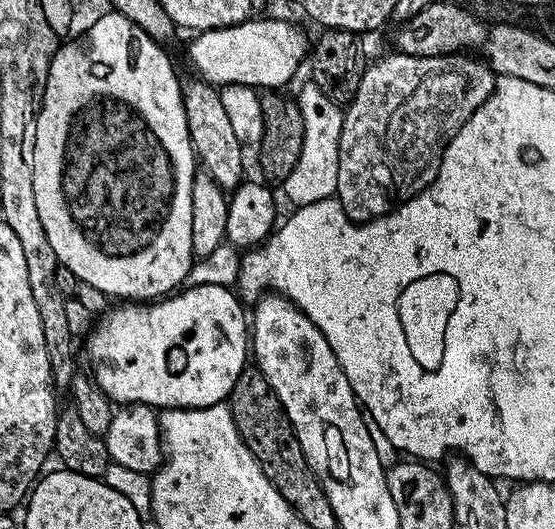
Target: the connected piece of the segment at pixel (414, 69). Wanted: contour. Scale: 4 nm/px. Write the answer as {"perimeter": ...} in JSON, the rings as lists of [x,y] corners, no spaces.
{"perimeter":[[[399,51],[392,53],[390,57],[384,57],[373,65],[371,62],[365,68],[354,99],[343,110],[342,135],[338,139],[338,183],[334,197],[342,203],[348,218],[357,223],[383,217],[394,203],[401,200],[400,188],[403,185],[427,187],[434,184],[446,147],[474,111],[488,101],[498,80],[497,74],[483,60],[472,55],[411,57]]]}

